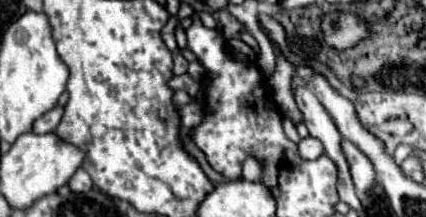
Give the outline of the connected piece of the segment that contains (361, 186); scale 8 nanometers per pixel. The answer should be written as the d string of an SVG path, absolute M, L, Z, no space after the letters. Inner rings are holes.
M342 141L342 153L346 155L348 167L350 167L350 175L354 179L354 185L360 193L368 191L368 187L372 187L372 183L376 181L376 173L374 167L370 163L370 159L350 141Z

